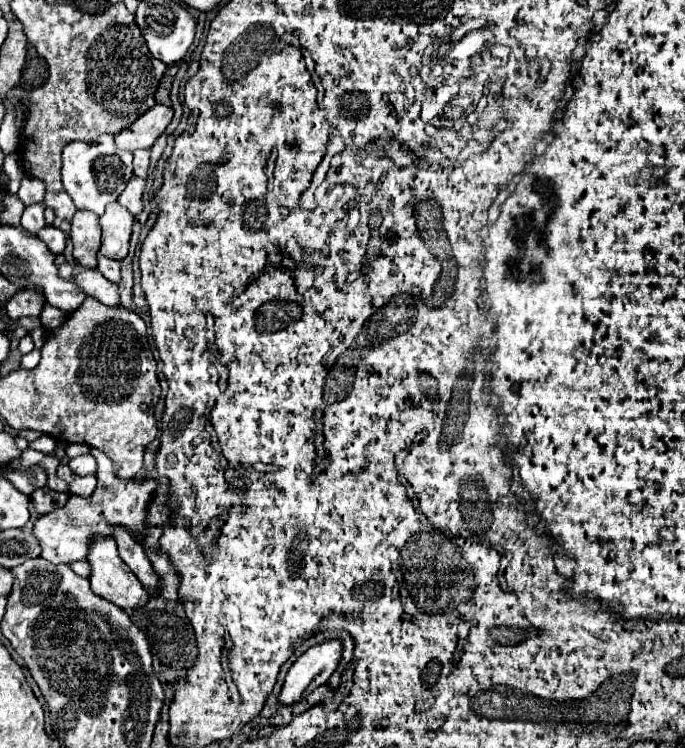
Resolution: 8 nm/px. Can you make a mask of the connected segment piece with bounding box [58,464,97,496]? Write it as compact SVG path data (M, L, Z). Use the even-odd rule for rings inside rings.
M68 464L58 466L58 478L62 478L68 484L68 490L72 494L78 494L78 496L90 496L97 485L96 474L78 476L78 474L70 472Z

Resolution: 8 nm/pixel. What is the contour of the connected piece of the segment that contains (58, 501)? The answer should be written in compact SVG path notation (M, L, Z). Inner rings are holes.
M42 486L30 496L30 500L38 514L46 514L46 512L52 512L52 510L64 506L68 496L64 492L56 492L56 490L50 490L48 486Z

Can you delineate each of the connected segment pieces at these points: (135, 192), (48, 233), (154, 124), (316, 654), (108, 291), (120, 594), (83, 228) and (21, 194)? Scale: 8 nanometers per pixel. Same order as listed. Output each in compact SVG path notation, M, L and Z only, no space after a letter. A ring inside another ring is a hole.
M132 176L126 190L122 192L122 196L118 196L118 204L122 204L124 208L130 210L130 214L138 214L142 210L142 192L144 192L146 182L138 176Z
M48 226L48 228L42 228L42 232L38 232L38 238L50 248L50 252L54 252L54 254L64 252L66 236L64 236L62 230L58 230L54 226Z
M154 104L148 112L144 112L130 128L124 128L122 132L114 134L114 142L122 150L138 150L138 148L150 148L154 140L166 130L166 126L172 120L172 108Z
M328 640L324 644L308 648L288 670L282 692L278 696L278 704L290 706L318 686L326 684L340 662L340 654L342 644L338 640Z
M80 270L80 274L74 278L78 288L86 292L88 296L100 300L106 306L118 306L118 284L110 284L98 270Z
M94 536L94 540L90 540L86 562L90 566L90 584L96 594L104 596L106 600L110 600L112 604L124 610L132 610L134 606L146 602L148 592L142 588L142 584L138 584L138 578L130 572L130 568L122 564L122 558L118 556L116 550L116 542L110 536Z
M78 210L72 218L70 238L74 242L76 264L82 268L96 268L96 254L100 250L98 216L86 210Z
M25 175L21 181L17 195L25 206L29 206L30 204L42 203L45 191L45 185L41 180L30 175Z

